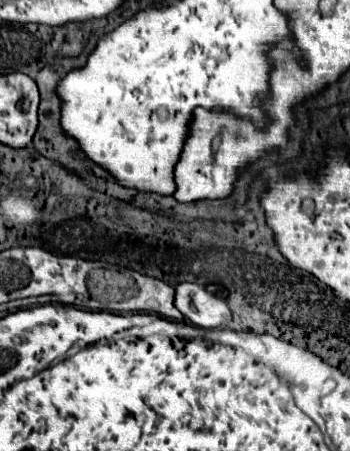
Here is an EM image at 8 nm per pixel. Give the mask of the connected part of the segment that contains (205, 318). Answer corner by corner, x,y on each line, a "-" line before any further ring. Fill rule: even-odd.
180,283
176,287
176,307
186,319
198,327
214,329
230,323
232,311
228,303
196,283

